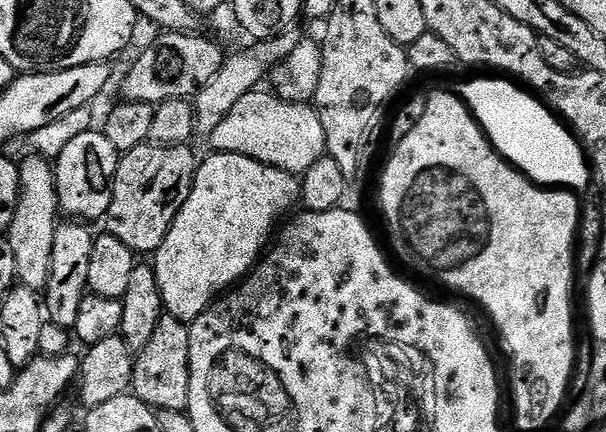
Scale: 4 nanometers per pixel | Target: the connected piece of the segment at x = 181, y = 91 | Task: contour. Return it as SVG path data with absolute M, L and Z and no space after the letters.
M163 32L155 43L142 51L139 59L126 71L122 97L128 102L174 102L187 100L223 67L225 51L211 38L202 38L199 32Z

